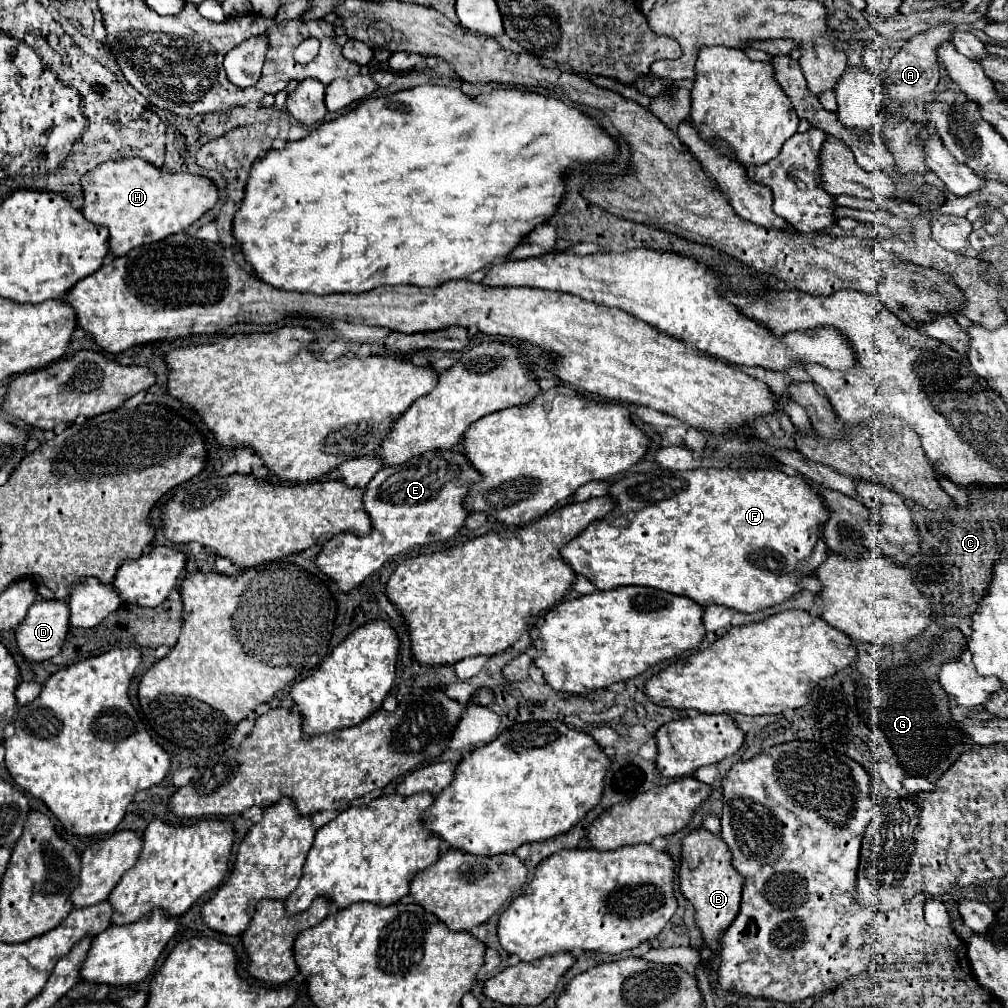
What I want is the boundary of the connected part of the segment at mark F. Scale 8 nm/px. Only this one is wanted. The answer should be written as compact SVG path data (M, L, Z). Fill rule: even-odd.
M698 467L692 471L662 471L662 473L624 473L620 481L614 481L610 489L610 497L616 499L616 509L608 513L606 517L594 521L588 529L584 529L576 539L572 539L568 545L562 547L562 557L572 565L572 569L578 575L584 575L600 589L616 589L616 587L626 587L626 585L644 585L644 587L656 587L660 591L668 591L674 595L684 595L694 599L702 607L710 605L724 605L742 613L756 613L766 607L780 605L788 599L792 599L796 593L802 591L800 581L804 577L814 575L814 569L822 565L828 557L828 547L826 539L822 535L824 525L830 517L826 505L822 503L822 497L818 491L812 489L810 483L804 481L804 477L788 477L782 471L776 469L714 469L714 467Z

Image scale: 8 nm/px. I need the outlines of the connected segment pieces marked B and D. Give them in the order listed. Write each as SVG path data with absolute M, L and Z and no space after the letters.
M706 829L692 831L682 841L682 867L680 867L680 891L696 909L696 925L702 931L706 947L718 955L720 937L732 925L740 911L740 893L742 893L742 877L730 865L730 851L726 843L708 833Z
M38 599L16 629L18 649L26 659L48 661L60 653L70 629L70 607L56 599Z

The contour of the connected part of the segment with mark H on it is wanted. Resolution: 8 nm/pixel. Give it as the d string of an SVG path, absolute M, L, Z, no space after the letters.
M142 157L122 159L122 161L106 161L100 163L96 169L82 177L82 191L84 191L84 217L96 225L106 225L110 231L110 251L114 255L126 255L130 249L146 243L160 241L162 237L182 233L194 221L198 221L208 209L218 203L218 187L212 179L190 175L190 173L162 173L150 161Z

